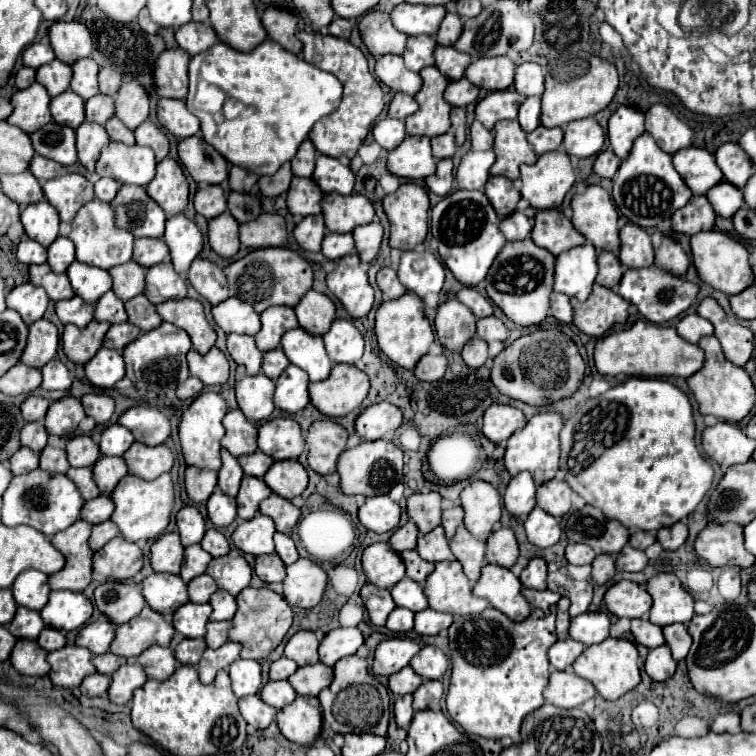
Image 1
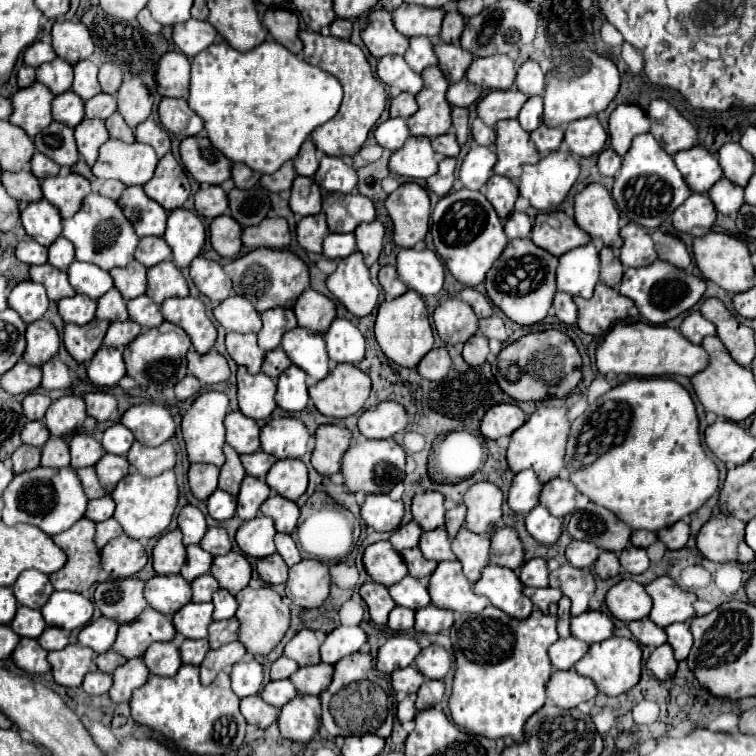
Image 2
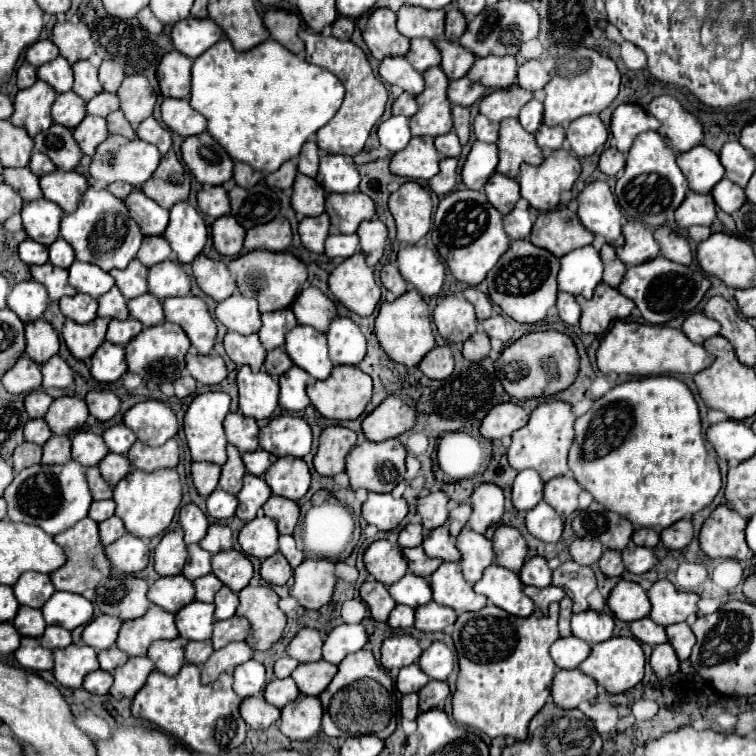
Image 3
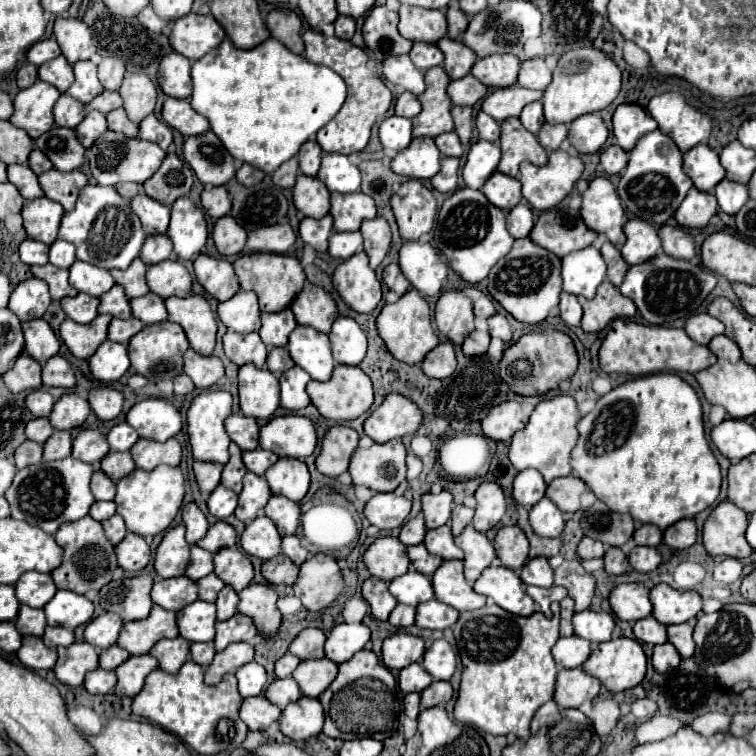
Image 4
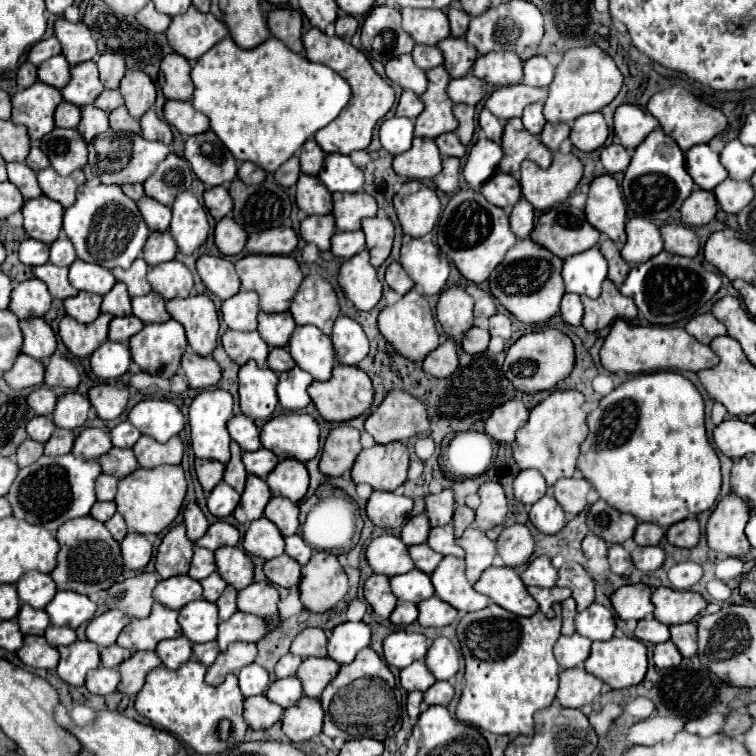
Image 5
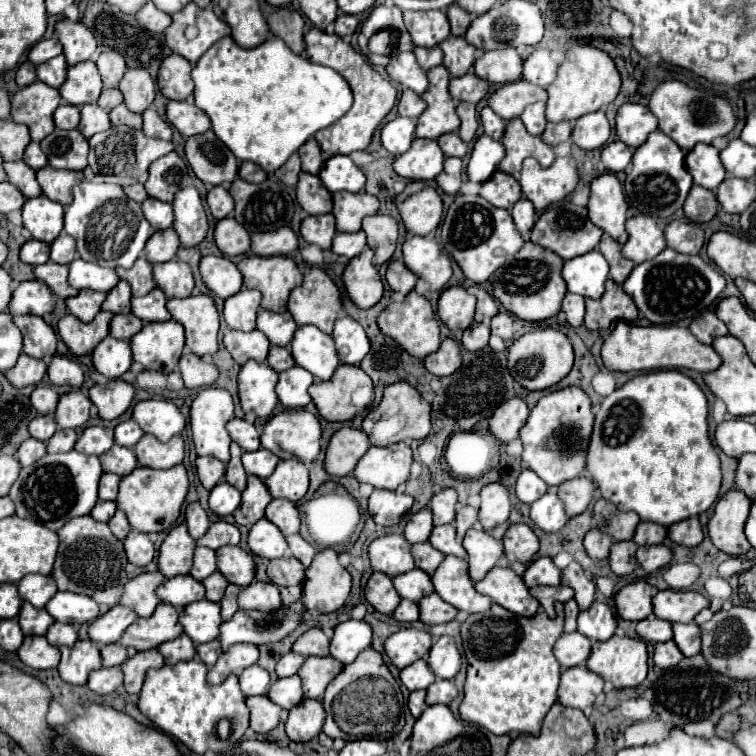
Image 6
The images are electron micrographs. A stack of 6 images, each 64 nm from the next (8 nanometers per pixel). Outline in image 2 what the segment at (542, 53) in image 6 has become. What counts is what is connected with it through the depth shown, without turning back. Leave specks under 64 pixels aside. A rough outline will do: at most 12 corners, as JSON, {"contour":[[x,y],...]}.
{"contour":[[524,62],[516,88],[528,96],[544,92],[544,72],[538,62]]}

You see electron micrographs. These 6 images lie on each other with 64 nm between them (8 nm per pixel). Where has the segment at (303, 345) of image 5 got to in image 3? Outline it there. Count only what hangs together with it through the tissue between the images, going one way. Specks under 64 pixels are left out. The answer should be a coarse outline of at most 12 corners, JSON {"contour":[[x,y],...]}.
{"contour":[[296,326],[284,342],[286,354],[312,378],[332,370],[326,336]]}

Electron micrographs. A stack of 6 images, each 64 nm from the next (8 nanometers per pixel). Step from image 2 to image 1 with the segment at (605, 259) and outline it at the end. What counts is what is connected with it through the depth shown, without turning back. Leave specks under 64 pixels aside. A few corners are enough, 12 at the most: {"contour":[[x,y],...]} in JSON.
{"contour":[[612,252],[598,254],[596,282],[614,290],[624,268]]}

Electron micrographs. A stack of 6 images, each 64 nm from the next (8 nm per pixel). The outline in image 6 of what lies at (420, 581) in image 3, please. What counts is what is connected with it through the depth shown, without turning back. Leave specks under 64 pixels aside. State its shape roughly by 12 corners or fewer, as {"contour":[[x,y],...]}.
{"contour":[[414,568],[392,582],[400,598],[418,602],[434,592],[430,576]]}

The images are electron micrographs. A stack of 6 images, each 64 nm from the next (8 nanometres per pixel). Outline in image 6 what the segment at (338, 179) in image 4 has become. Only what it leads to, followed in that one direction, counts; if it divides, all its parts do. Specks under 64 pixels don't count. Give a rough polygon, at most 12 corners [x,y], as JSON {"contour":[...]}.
{"contour":[[332,156],[320,170],[330,192],[360,192],[364,172],[350,156]]}

